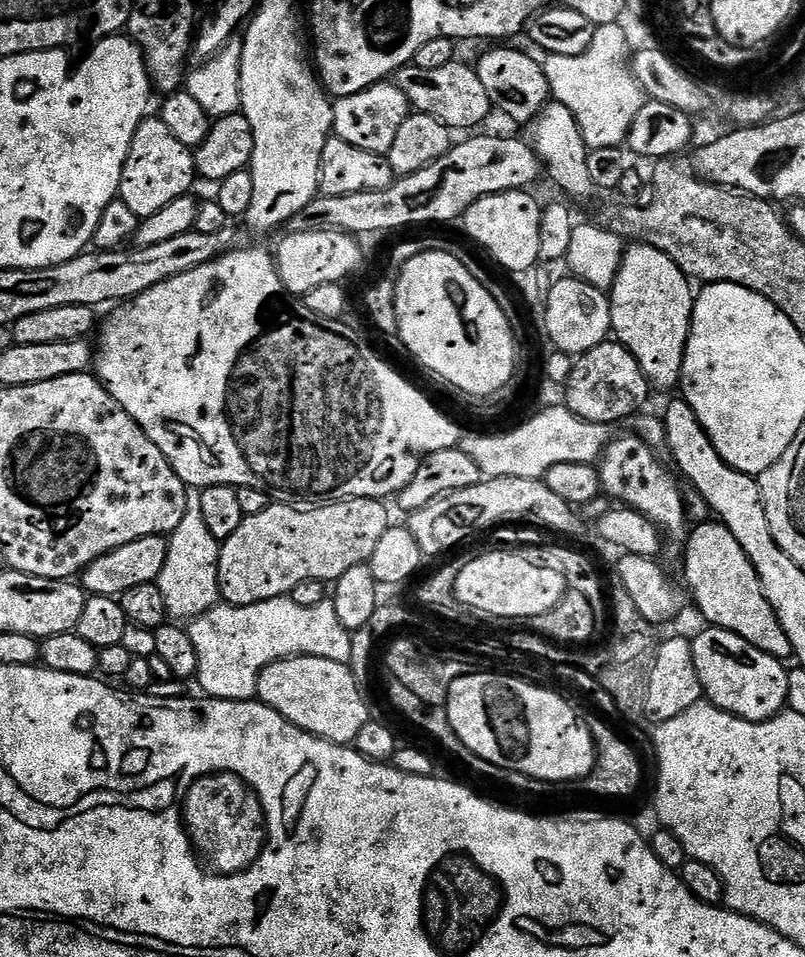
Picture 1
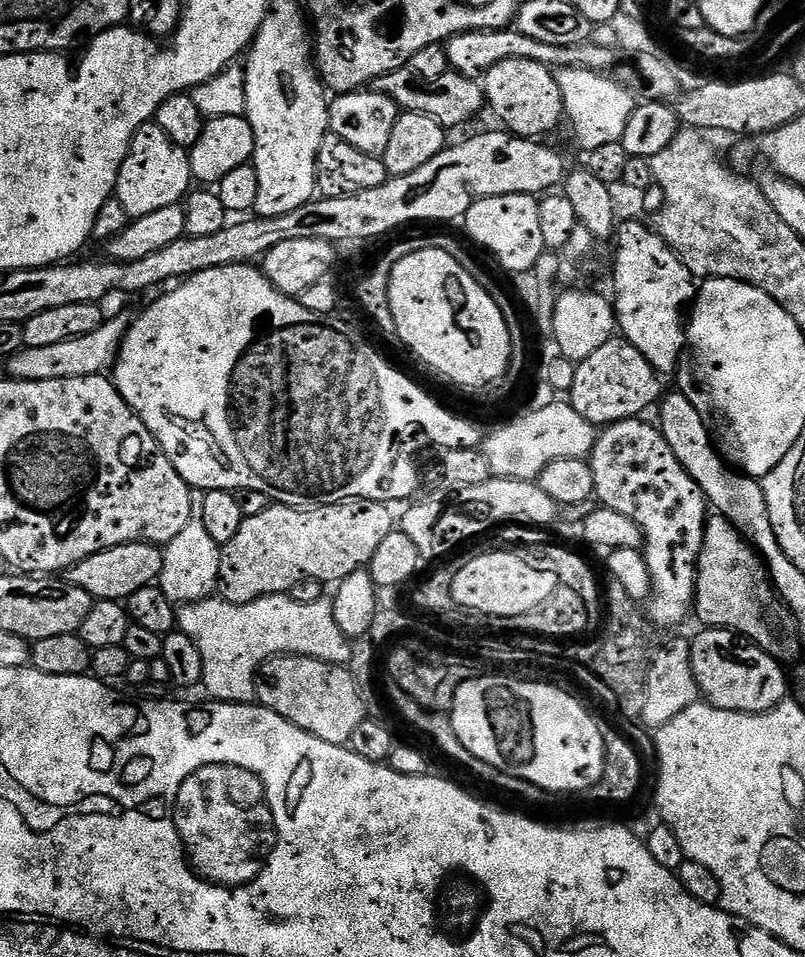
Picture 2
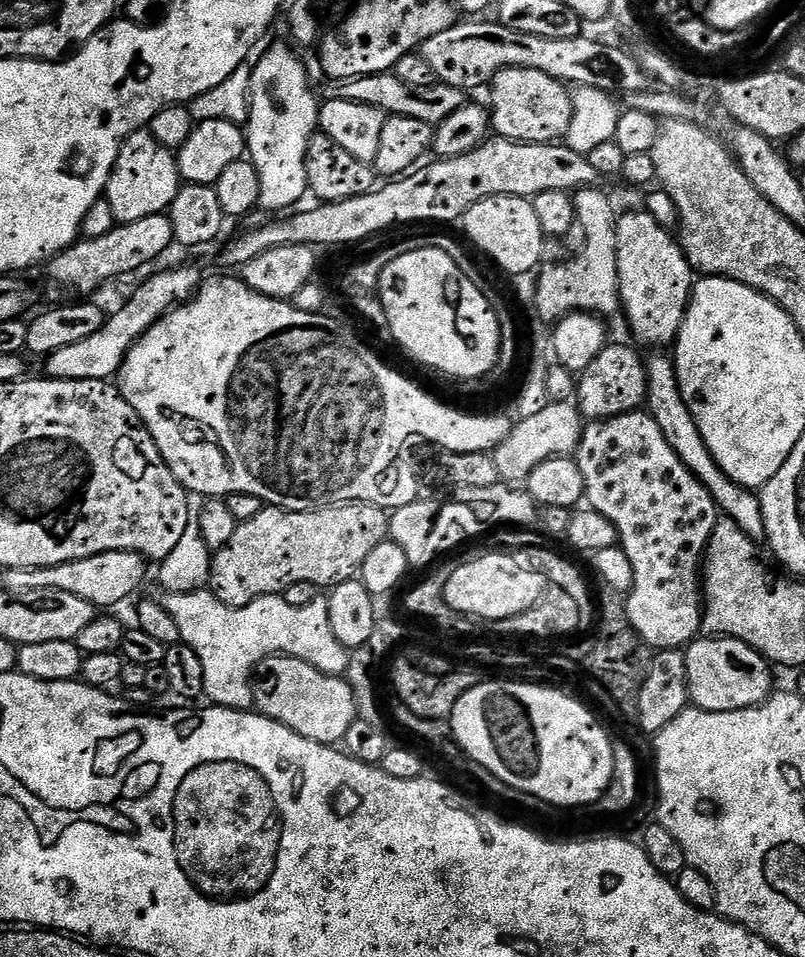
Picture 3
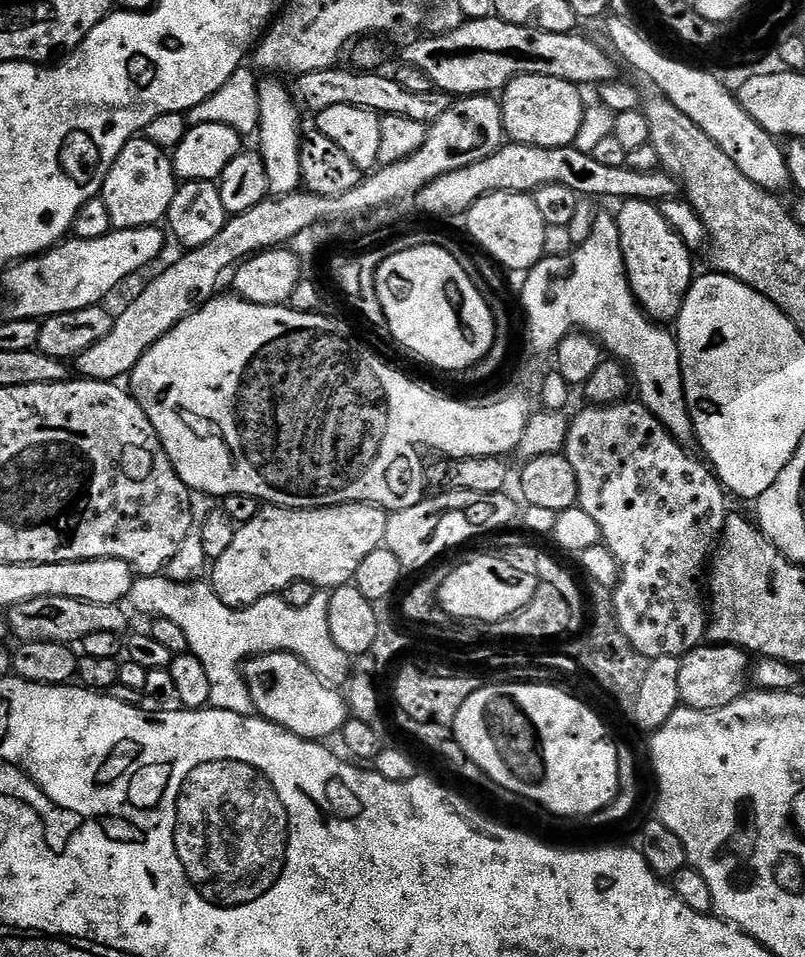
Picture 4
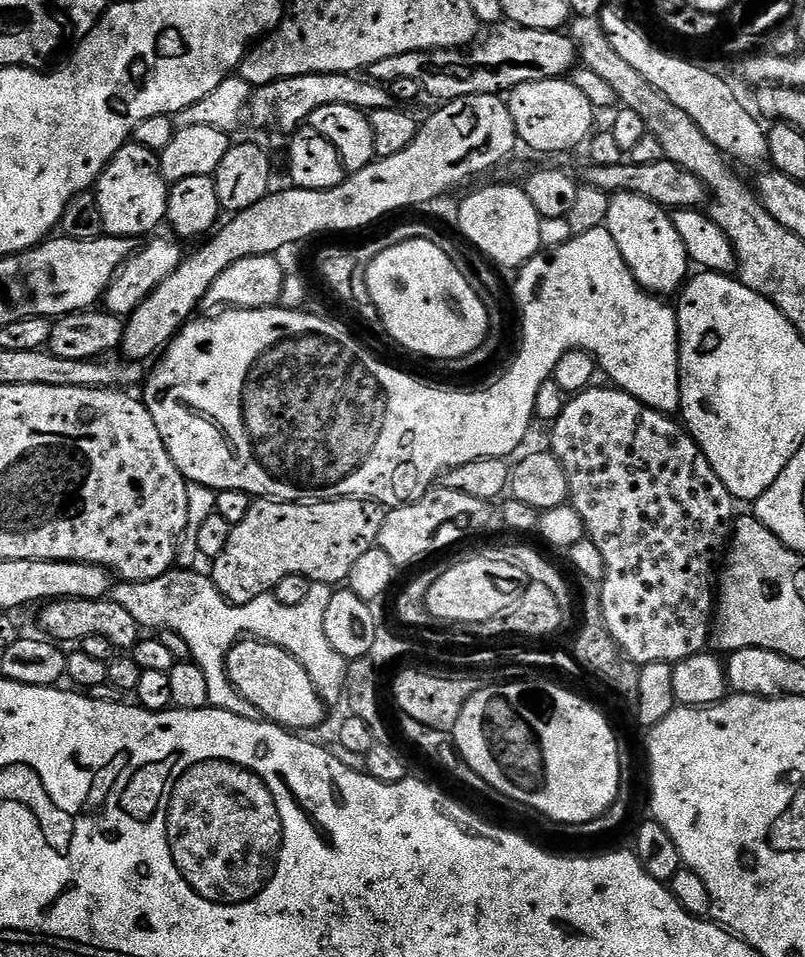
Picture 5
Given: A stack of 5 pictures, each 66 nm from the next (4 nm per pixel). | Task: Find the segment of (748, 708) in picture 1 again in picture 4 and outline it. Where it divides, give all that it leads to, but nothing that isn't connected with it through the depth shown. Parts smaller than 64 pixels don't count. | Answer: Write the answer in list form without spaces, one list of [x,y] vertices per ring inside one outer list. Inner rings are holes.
[[[709,643],[681,656],[680,665],[682,671],[678,678],[678,688],[683,707],[709,712],[715,708],[730,706],[730,702],[734,702],[749,691],[750,656],[742,648],[732,648],[729,644]]]

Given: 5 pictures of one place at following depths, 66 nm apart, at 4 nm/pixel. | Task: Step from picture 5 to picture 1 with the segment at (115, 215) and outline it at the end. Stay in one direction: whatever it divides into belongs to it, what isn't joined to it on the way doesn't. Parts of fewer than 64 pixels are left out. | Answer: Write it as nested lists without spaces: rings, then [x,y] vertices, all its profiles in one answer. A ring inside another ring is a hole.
[[[145,118],[130,142],[118,199],[126,202],[134,214],[143,218],[158,214],[158,210],[162,210],[162,206],[170,206],[174,198],[189,195],[195,180],[198,180],[198,173],[193,149],[182,146],[182,142],[170,134],[166,122],[158,118]]]

